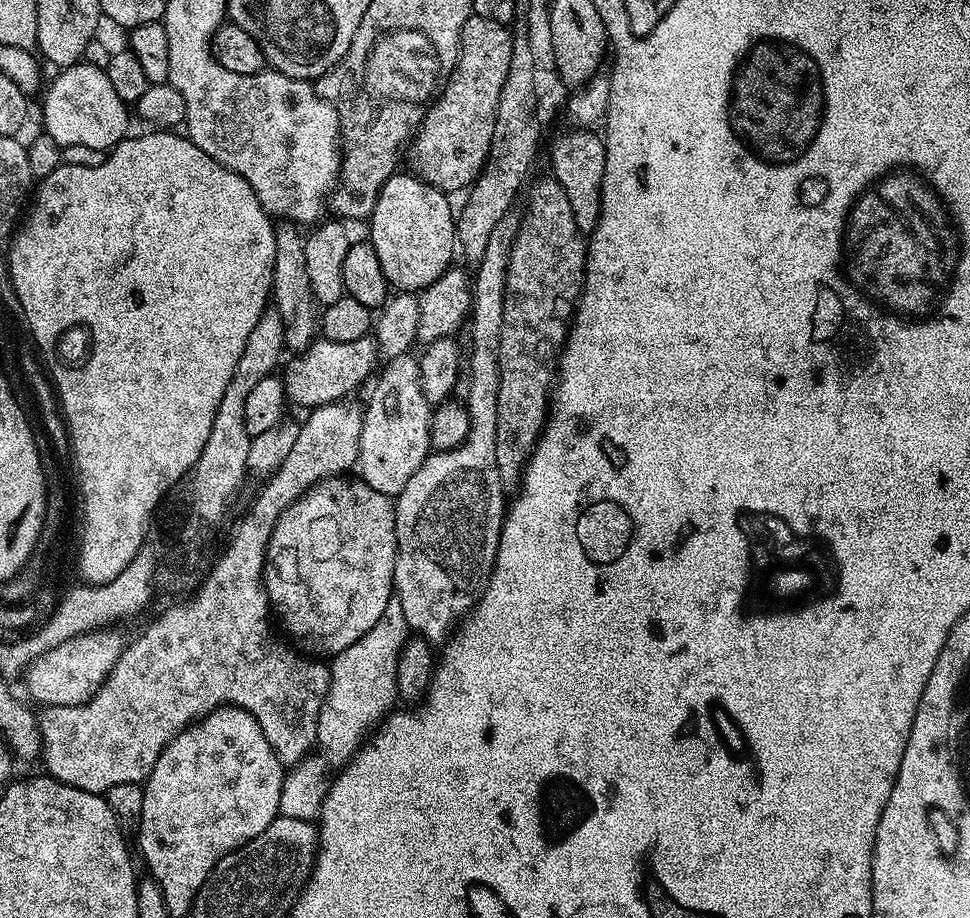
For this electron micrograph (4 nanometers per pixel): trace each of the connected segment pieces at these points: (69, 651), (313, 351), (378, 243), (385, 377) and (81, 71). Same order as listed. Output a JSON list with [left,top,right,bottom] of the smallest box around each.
[[26,627,126,706],[282,335,378,410],[370,174,457,293],[358,354,433,498],[42,62,129,152]]

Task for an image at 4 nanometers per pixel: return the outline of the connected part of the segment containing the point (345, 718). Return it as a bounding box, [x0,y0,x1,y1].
[279,598,409,821]

